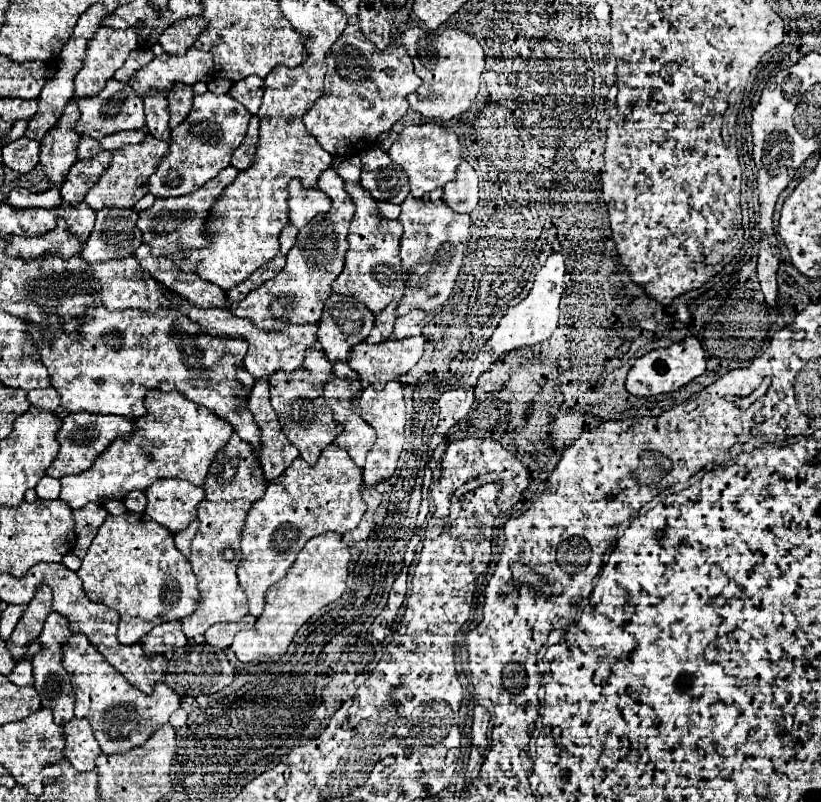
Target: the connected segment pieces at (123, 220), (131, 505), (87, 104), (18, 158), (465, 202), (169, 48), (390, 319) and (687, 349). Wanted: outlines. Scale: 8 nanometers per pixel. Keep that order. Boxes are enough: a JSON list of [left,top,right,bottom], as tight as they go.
[[82,207,142,263],[124,491,146,513],[74,79,144,139],[2,137,40,175],[442,160,476,213],[158,15,208,55],[376,301,398,339],[626,337,706,397]]

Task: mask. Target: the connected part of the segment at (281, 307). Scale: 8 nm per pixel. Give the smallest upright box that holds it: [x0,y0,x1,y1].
[234,169,354,329]

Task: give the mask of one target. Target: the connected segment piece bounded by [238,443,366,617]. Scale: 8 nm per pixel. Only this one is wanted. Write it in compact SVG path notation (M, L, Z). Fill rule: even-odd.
M330 443L314 465L298 457L278 479L268 483L264 497L248 511L242 531L242 561L238 563L238 581L248 595L250 615L260 617L266 591L280 581L302 547L316 535L334 531L346 533L358 527L366 513L360 493L362 471L354 465L342 447Z

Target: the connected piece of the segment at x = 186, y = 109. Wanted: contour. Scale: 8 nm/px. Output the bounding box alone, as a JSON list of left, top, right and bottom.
[168,85,194,127]

